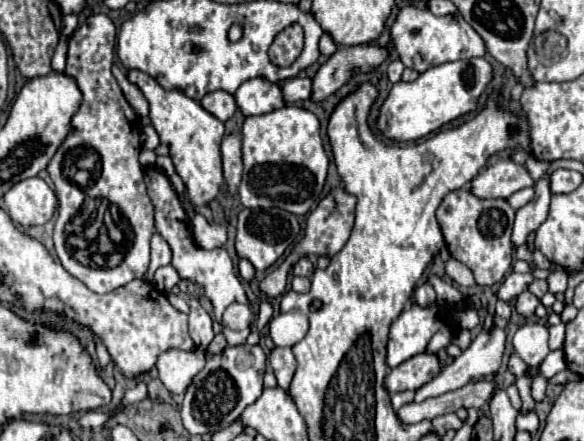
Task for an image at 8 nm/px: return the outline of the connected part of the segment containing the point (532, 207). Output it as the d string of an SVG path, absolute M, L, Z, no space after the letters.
M543 176L535 184L535 198L517 210L515 226L513 226L513 234L511 234L513 248L523 246L527 240L527 234L537 230L539 224L543 224L543 220L547 218L547 212L549 212L549 200L551 200L549 176Z

